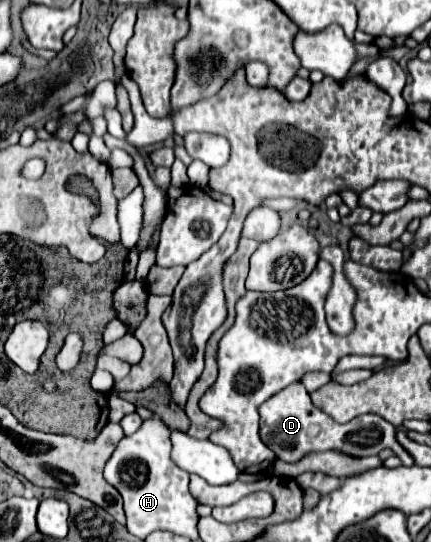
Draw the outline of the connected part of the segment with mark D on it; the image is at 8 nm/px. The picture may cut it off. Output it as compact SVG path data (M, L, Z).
M291 383L281 389L277 395L267 399L261 409L261 439L263 443L283 461L299 461L311 449L343 449L353 457L369 457L377 455L381 449L389 447L395 455L405 463L413 465L413 457L397 443L395 427L387 423L387 427L375 427L373 423L337 423L333 417L317 409L301 383Z

